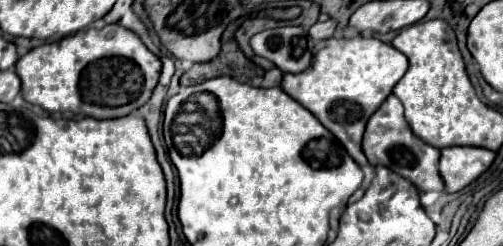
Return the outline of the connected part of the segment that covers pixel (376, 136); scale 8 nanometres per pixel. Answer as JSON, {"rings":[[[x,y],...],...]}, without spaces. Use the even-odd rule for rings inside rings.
{"rings":[[[389,95],[387,101],[383,101],[383,105],[371,115],[371,121],[367,121],[367,129],[363,135],[363,151],[371,165],[383,165],[395,171],[397,175],[411,181],[419,191],[445,191],[441,173],[437,169],[441,151],[437,147],[431,147],[411,131],[403,117],[403,105],[395,95]]]}

